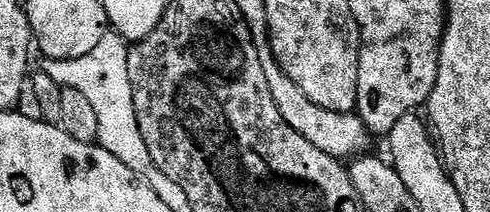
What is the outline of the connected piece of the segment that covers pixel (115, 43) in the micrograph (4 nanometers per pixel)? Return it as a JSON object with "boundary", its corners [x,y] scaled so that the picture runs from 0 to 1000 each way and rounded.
{"boundary":[[[218,156],[186,250],[151,278],[92,278],[88,330],[104,382],[112,382],[124,415],[157,410],[169,458],[194,514],[202,566],[198,675],[218,722],[243,741],[259,797],[286,825],[300,873],[316,854],[333,854],[341,816],[333,816],[308,759],[308,722],[300,703],[300,665],[292,665],[292,627],[284,627],[284,571],[276,552],[276,476],[267,420],[267,363],[259,344],[259,269],[265,208],[237,156]]]}

